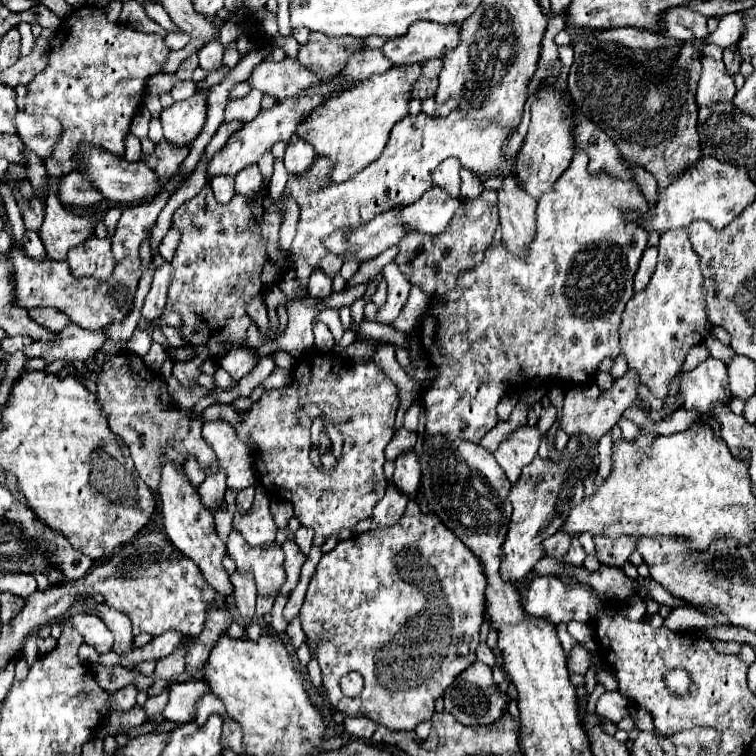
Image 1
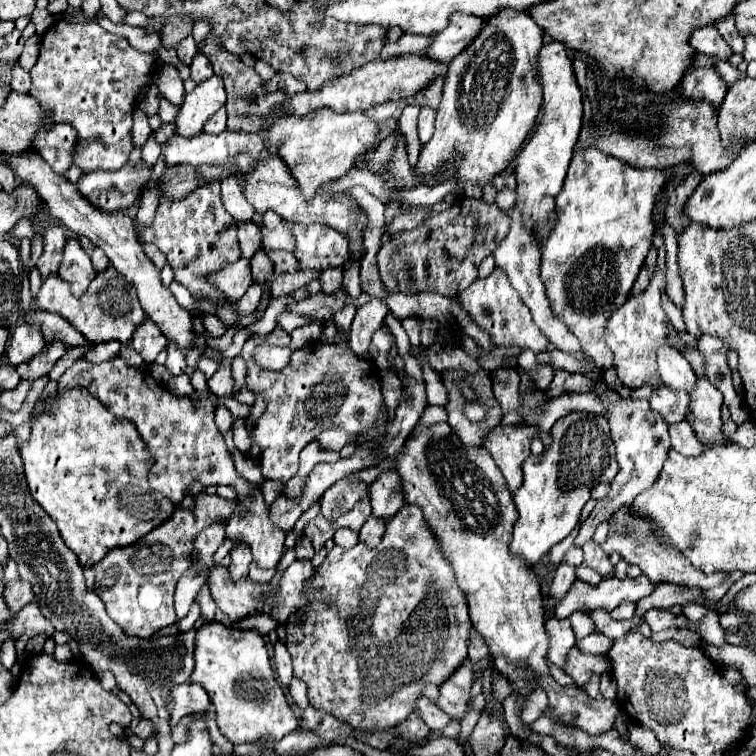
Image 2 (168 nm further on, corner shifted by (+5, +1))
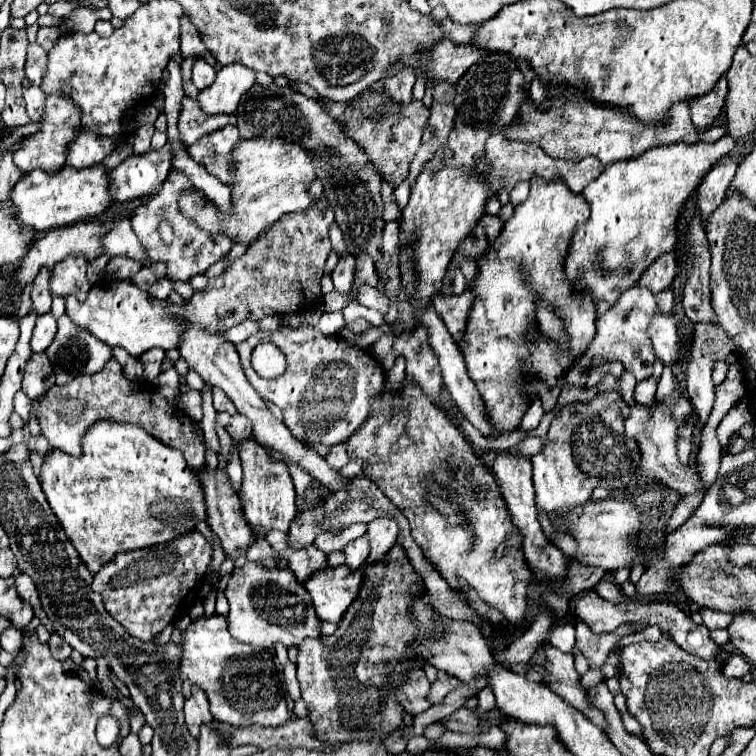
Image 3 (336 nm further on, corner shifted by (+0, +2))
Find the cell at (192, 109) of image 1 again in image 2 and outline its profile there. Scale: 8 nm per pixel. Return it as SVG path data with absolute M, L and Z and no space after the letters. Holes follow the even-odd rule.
M211 76L185 94L177 114L175 132L179 136L197 136L205 122L225 104L225 88L221 76Z

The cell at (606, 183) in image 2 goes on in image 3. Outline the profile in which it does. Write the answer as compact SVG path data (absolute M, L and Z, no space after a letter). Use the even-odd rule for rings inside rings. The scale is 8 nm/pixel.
M730 135L722 137L716 143L698 141L692 145L674 143L666 147L654 147L636 159L608 165L604 173L582 191L592 213L590 219L584 225L580 225L572 237L570 251L566 257L566 275L570 281L574 281L578 287L582 287L586 293L594 297L598 315L606 313L626 289L636 285L640 275L650 267L650 263L654 263L654 259L676 249L676 223L680 217L680 209L696 193L698 185L706 177L706 171L710 171L714 163L722 161L722 157L734 153L734 149L736 141Z

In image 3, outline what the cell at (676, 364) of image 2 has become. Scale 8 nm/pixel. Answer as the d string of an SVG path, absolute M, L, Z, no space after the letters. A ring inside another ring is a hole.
M662 311L654 313L654 319L650 321L650 341L656 355L664 359L664 365L672 365L672 357L678 357L678 335L672 315Z

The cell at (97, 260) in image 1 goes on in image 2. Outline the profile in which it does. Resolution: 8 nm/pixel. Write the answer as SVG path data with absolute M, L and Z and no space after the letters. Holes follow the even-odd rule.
M69 238L65 244L65 254L61 260L61 268L57 272L63 280L71 284L71 290L75 296L81 296L89 282L97 276L91 258L83 250L81 242L77 238Z

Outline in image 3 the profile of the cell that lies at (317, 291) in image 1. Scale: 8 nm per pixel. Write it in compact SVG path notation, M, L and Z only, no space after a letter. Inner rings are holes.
M348 255L342 257L336 265L336 269L332 271L332 281L334 281L334 289L338 293L348 293L352 289L354 283L354 271L356 271L356 257Z

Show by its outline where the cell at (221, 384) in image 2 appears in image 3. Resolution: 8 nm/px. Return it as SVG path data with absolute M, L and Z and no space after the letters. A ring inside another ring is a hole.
M214 387L214 409L216 409L218 413L226 411L226 413L230 413L230 415L236 415L234 403L230 403L230 399L228 399L218 387Z

